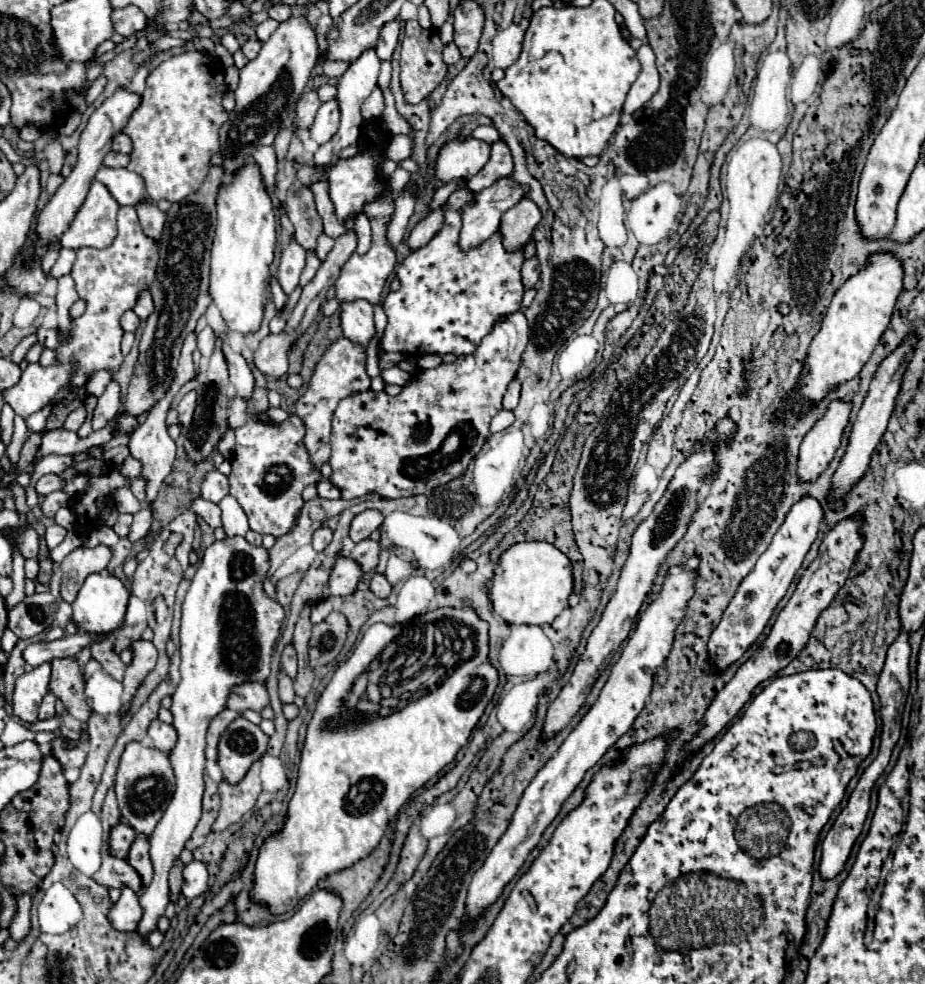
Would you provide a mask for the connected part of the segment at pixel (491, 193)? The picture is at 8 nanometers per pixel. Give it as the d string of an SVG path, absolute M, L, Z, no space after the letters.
M510 177L494 181L494 185L474 193L474 199L460 209L462 229L458 247L462 251L476 249L498 231L500 217L524 197L524 191Z

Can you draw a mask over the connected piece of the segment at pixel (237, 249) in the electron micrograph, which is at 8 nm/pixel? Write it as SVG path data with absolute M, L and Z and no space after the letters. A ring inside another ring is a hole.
M246 165L232 175L232 179L220 187L216 205L218 223L212 245L210 295L228 331L238 331L242 335L256 333L264 317L264 293L276 245L276 217L270 195L262 189L258 165Z

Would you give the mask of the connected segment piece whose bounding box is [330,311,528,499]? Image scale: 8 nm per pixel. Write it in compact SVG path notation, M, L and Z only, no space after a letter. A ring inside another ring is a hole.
M518 311L496 323L492 333L482 339L476 353L470 357L460 357L454 363L442 363L436 369L414 373L410 385L406 385L400 395L390 397L384 391L364 391L342 399L332 421L330 457L330 483L342 491L342 499L356 499L370 493L386 499L412 497L418 493L432 493L436 487L464 475L468 463L482 449L490 433L490 419L502 409L502 395L506 393L508 383L514 379L520 367L520 357L526 349L526 343L528 321L524 313ZM452 435L456 437L458 445L444 447Z

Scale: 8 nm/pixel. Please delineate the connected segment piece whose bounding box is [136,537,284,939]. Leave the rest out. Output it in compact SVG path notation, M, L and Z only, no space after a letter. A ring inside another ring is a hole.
M226 537L224 541L212 543L204 555L202 563L190 583L182 605L180 623L180 655L182 655L182 681L172 695L172 715L174 729L178 733L176 747L170 753L176 791L172 801L156 825L150 837L150 861L154 867L154 877L148 889L140 895L142 919L136 933L142 939L158 927L160 917L168 905L168 871L182 853L186 841L202 813L202 793L204 793L204 749L206 749L206 729L210 721L226 709L226 701L234 687L250 681L264 683L270 675L270 661L276 639L280 635L280 625L284 619L284 607L266 595L262 583L268 577L270 559L264 547L250 545L244 537Z

